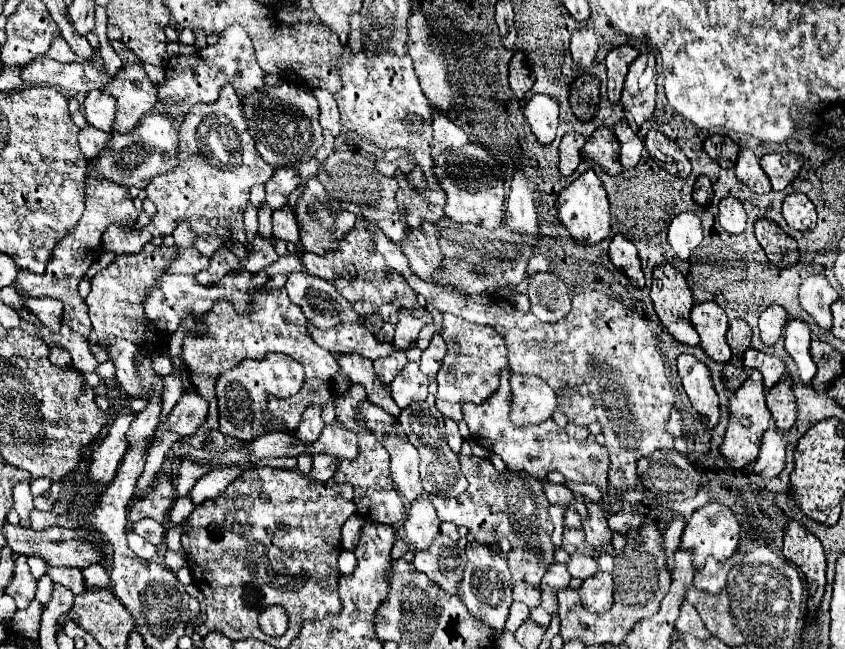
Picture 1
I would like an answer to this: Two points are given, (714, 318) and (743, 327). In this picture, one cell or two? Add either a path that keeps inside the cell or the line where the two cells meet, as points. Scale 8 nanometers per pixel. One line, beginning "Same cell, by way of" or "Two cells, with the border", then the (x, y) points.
Two cells, with the border (725, 366), (726, 363), (729, 363), (730, 359), (732, 359), (732, 352), (726, 339), (726, 333), (729, 327), (730, 319)

